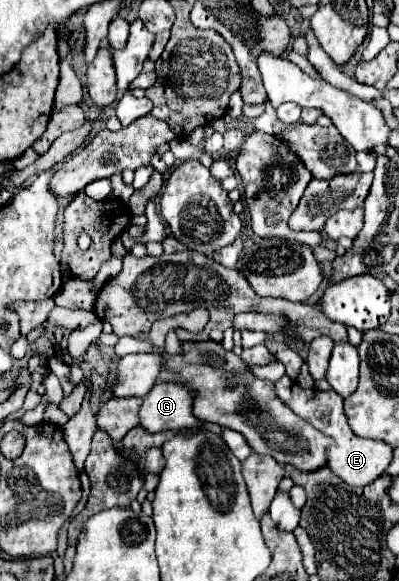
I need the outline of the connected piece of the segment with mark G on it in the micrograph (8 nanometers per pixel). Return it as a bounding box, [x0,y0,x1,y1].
[139,383,201,431]

